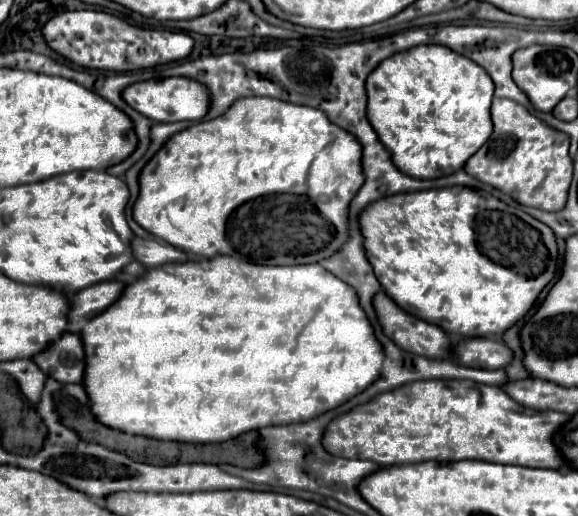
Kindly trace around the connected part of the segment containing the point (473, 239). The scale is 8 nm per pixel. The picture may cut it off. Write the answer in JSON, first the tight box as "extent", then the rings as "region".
{"extent":[358,185,558,337],"region":[[[456,185],[400,193],[368,205],[358,215],[358,223],[368,263],[384,293],[410,315],[440,325],[454,337],[502,335],[534,305],[544,285],[558,273],[558,245],[552,229],[486,191]]]}

